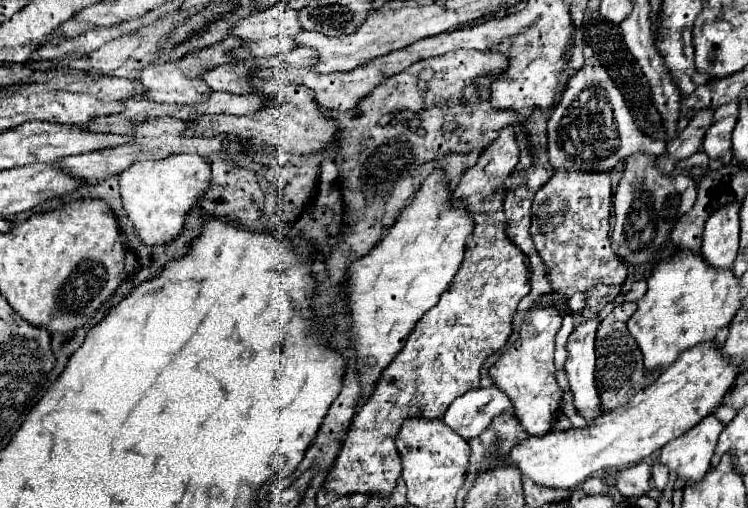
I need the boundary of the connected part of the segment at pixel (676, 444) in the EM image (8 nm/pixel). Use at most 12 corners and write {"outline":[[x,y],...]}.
{"outline":[[706,416],[662,448],[674,484],[702,480],[724,426]]}

